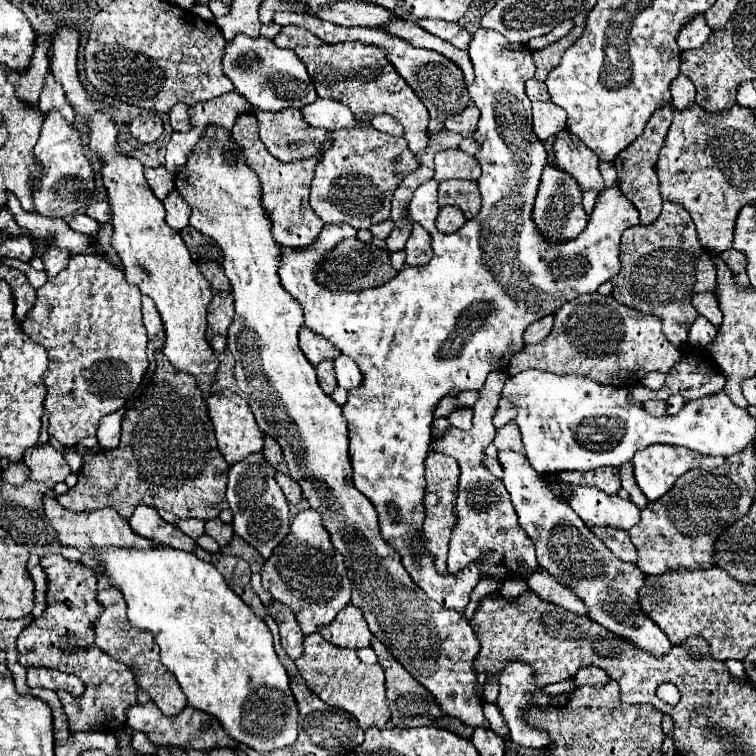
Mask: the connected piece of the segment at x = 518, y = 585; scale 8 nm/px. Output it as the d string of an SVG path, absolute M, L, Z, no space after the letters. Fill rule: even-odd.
M513 578L513 580L505 580L499 592L501 592L503 596L507 596L507 598L515 598L521 590L527 590L525 580L521 580L521 578Z

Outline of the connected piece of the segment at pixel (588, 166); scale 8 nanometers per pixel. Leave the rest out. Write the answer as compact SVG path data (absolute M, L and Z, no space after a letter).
M569 130L559 132L555 136L553 154L557 166L567 170L583 190L603 190L603 178L597 170L599 160L579 138L575 138L575 134L571 134Z

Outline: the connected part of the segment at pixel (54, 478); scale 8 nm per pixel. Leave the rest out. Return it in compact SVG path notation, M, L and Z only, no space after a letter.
M45 442L41 446L27 448L23 454L23 462L31 470L29 480L45 482L45 486L49 490L53 490L53 486L57 482L63 482L71 474L63 454L59 450L55 450L49 442Z

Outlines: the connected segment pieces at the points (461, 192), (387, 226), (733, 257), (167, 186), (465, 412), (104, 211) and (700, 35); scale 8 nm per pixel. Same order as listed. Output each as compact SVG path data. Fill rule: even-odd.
M445 180L439 184L439 206L455 204L471 220L481 208L481 194L477 180Z
M385 220L385 222L381 222L381 224L375 224L375 226L371 226L369 230L373 232L373 236L385 240L385 238L391 234L391 230L393 230L393 220Z
M731 248L731 250L723 252L723 258L725 258L725 262L731 266L731 270L735 274L741 274L741 272L747 270L747 256L743 256L739 250Z
M163 166L159 168L145 168L145 178L147 178L147 184L149 188L153 190L153 194L163 200L167 196L167 192L171 192L171 188L175 188L173 184L173 174L169 170L165 170Z
M468 407L459 408L459 410L455 410L455 412L449 416L451 424L453 424L455 428L461 428L461 430L470 430L472 419L472 409Z
M93 202L89 208L87 208L87 214L97 220L99 224L107 224L111 222L111 210L109 210L109 204L107 202Z
M697 14L693 16L679 32L677 36L677 44L679 48L685 52L685 50L691 50L691 48L699 48L703 46L709 36L713 34L713 30L707 26L707 20L705 20L705 14Z

